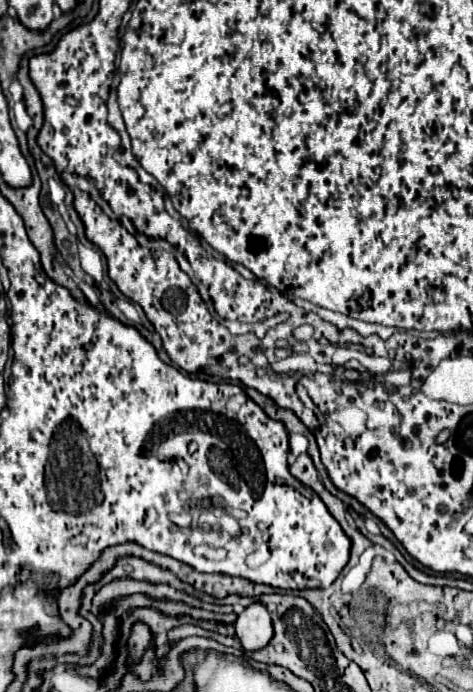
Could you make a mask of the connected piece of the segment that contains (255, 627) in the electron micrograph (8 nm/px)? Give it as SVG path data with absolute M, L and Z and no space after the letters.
M261 602L249 604L235 620L235 634L247 652L267 646L271 640L271 616Z

